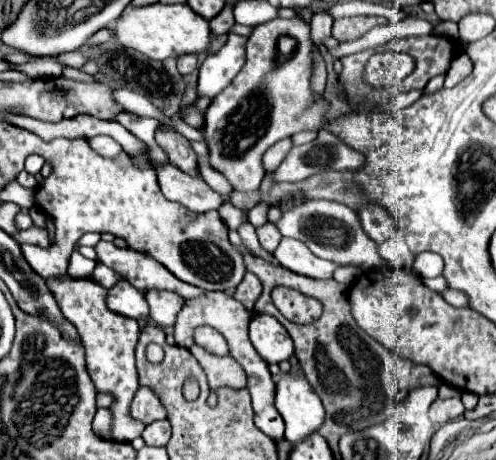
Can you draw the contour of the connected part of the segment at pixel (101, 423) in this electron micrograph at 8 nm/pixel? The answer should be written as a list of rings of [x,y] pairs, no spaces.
[[[107,408],[97,410],[97,414],[95,414],[95,418],[93,418],[93,432],[95,432],[97,436],[109,440],[109,438],[111,438],[111,436],[109,436],[109,422],[111,422],[111,412],[109,412]]]

